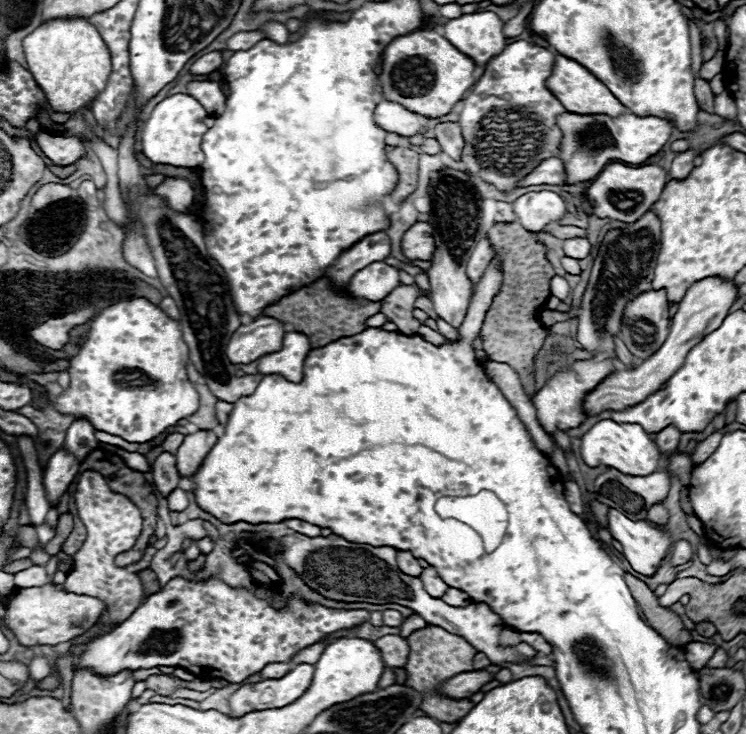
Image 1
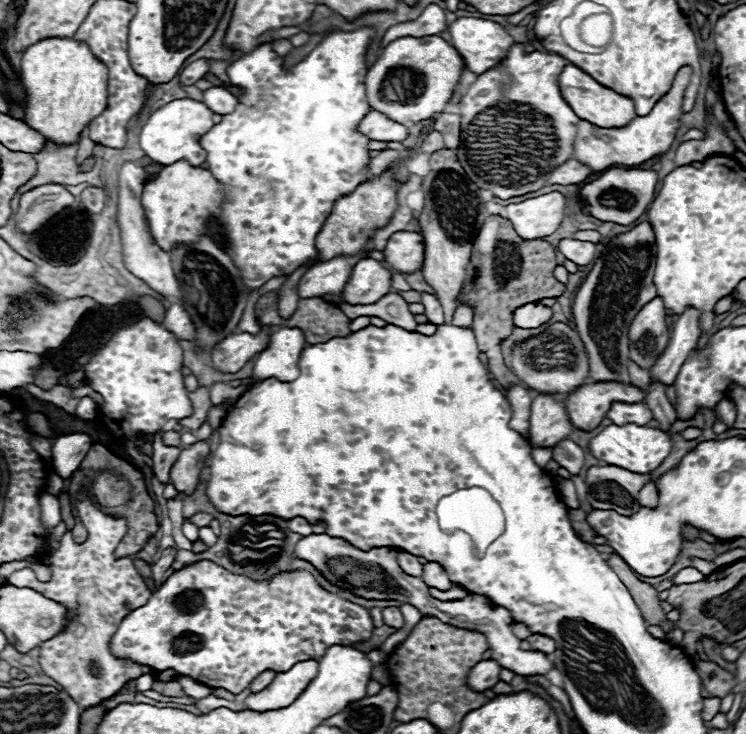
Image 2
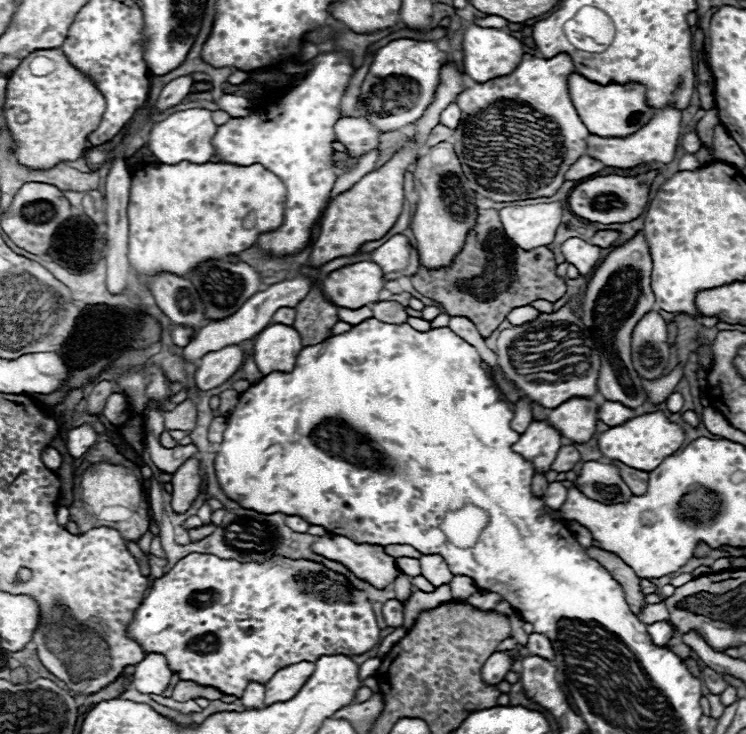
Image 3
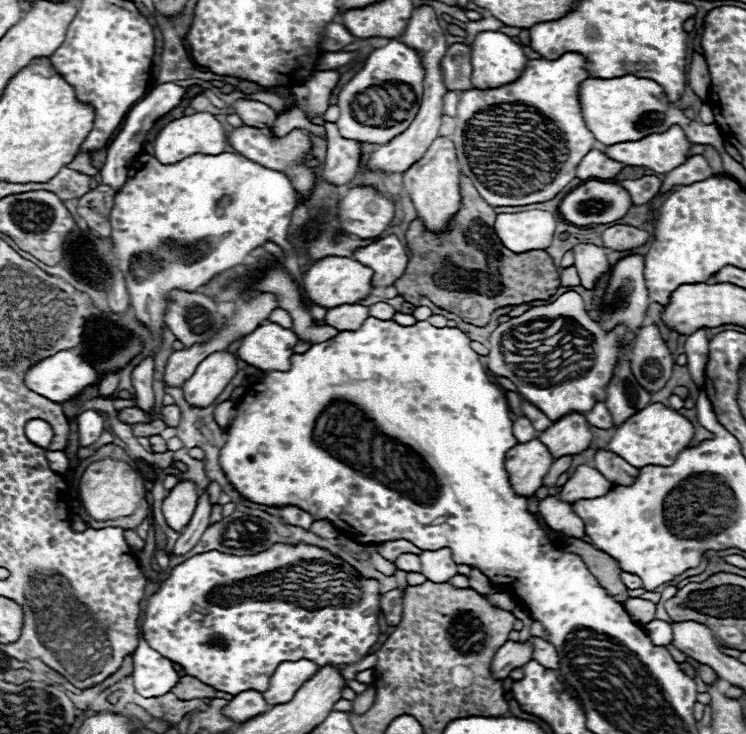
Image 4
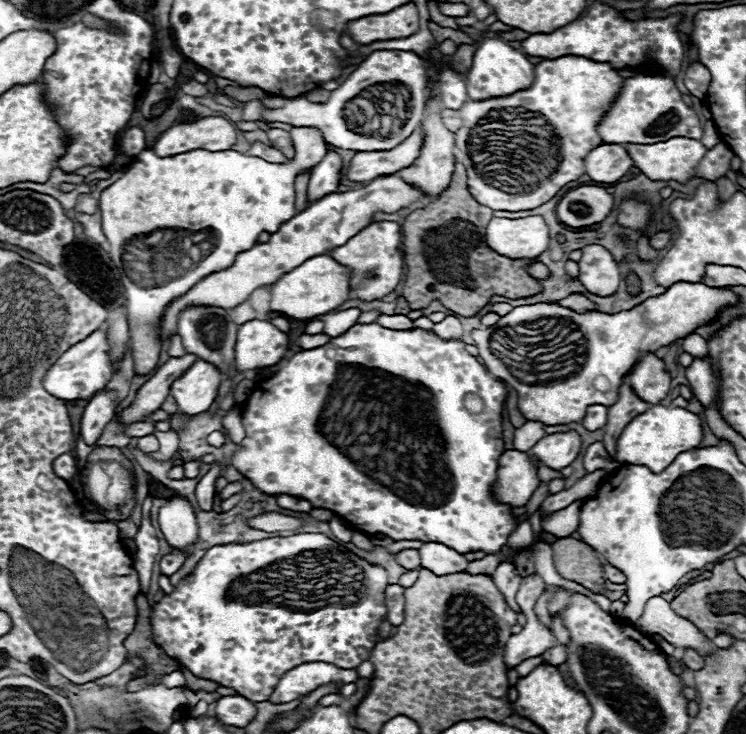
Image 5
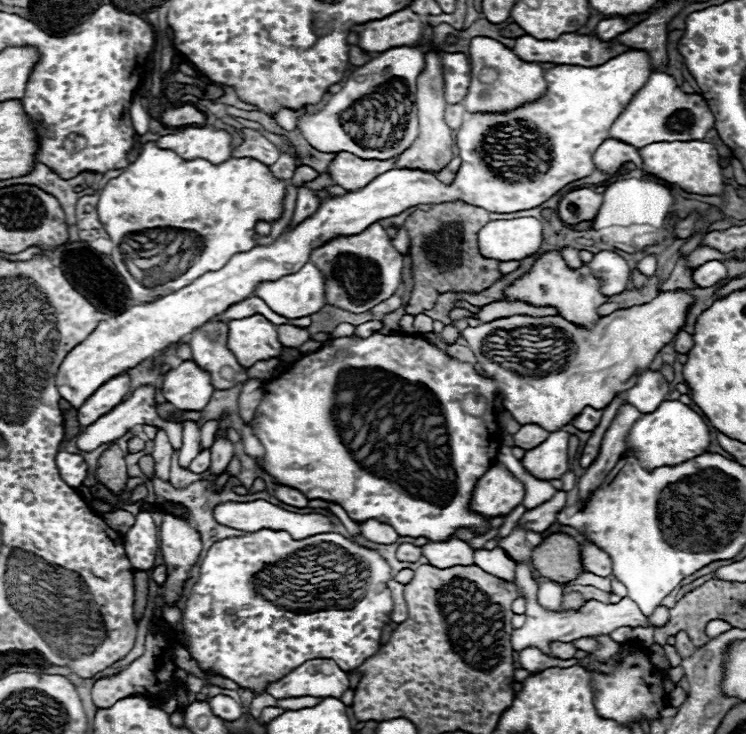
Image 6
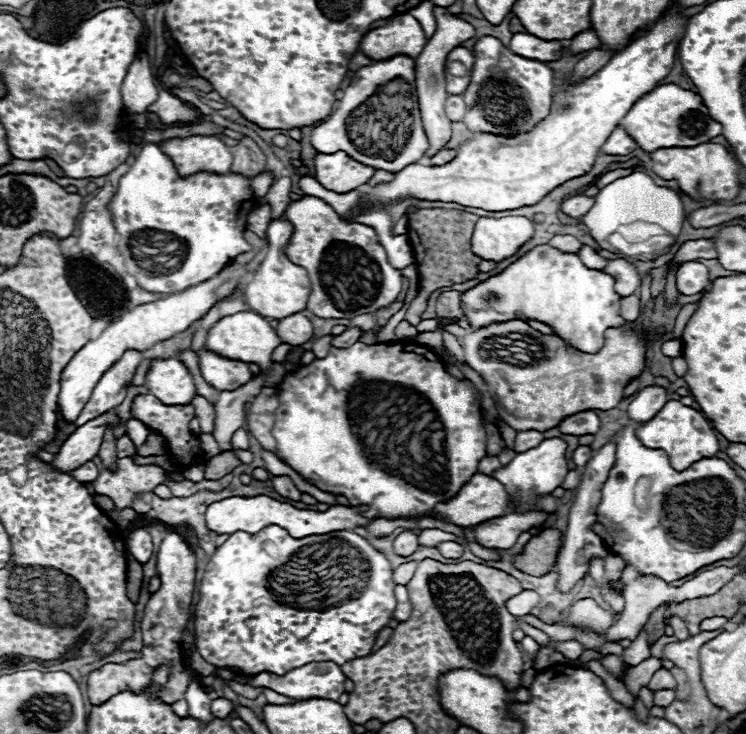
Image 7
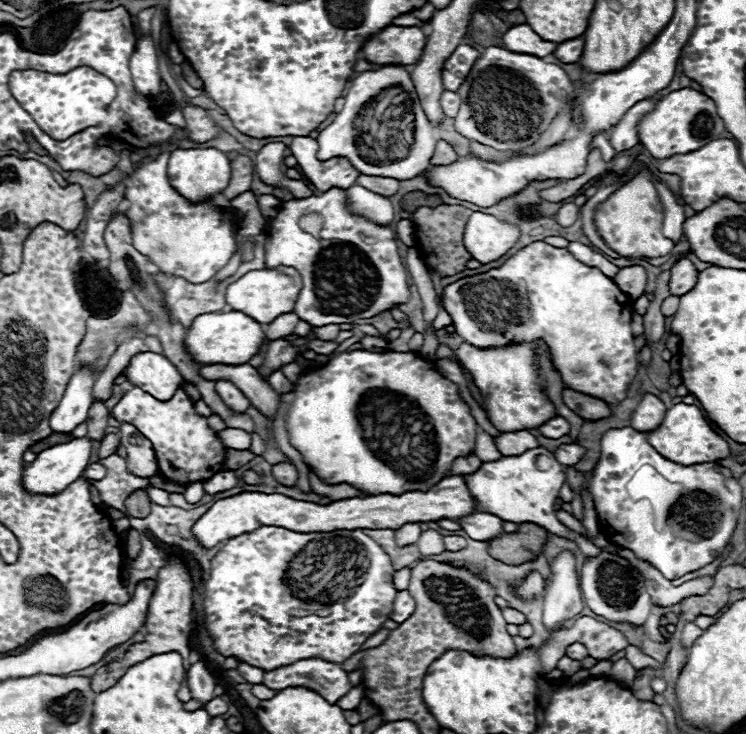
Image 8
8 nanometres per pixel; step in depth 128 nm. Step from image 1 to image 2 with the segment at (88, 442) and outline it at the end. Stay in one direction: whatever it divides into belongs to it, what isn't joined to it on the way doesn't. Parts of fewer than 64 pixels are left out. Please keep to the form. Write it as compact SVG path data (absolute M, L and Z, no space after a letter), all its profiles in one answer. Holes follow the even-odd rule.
M84 396L76 408L76 416L82 420L94 420L98 414L98 406L90 396Z

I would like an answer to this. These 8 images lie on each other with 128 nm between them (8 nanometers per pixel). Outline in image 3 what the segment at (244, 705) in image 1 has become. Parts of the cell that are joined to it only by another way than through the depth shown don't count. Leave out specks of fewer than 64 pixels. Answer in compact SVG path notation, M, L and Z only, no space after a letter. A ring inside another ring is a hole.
M196 552L178 560L168 574L154 580L148 596L136 610L134 622L128 626L128 634L142 646L144 652L164 654L168 666L178 672L182 680L194 680L202 686L214 686L224 694L240 698L248 682L266 684L270 680L266 684L266 706L270 706L272 702L286 702L288 698L294 698L300 686L304 686L304 682L312 676L312 662L316 662L316 658L320 658L322 654L364 654L380 642L380 628L376 624L374 610L368 604L366 592L356 590L348 584L344 576L324 568L318 562L272 556L270 560L258 564L224 560L214 554ZM314 578L318 578L322 588L314 586ZM268 590L272 594L272 604L276 604L278 608L268 608Z

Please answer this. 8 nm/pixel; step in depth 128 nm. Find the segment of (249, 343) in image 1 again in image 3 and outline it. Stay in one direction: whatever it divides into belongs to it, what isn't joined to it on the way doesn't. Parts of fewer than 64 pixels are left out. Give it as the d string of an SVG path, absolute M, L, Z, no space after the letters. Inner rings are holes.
M226 346L216 352L208 352L202 360L198 370L194 372L194 382L198 390L208 392L212 388L222 386L230 376L240 370L244 360L244 352L238 346Z

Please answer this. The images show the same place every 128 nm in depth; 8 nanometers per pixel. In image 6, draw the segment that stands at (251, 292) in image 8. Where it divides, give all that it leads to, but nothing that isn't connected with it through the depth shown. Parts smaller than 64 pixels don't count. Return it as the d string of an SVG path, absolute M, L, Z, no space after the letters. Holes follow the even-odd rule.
M300 188L298 190L298 204L296 204L296 212L292 216L292 222L286 230L292 230L294 226L298 226L300 222L304 222L308 216L312 216L320 206L320 200L316 196L314 190L308 190L308 188ZM311 262L298 272L260 282L254 296L262 298L266 306L284 318L302 318L318 312L324 302L324 276Z

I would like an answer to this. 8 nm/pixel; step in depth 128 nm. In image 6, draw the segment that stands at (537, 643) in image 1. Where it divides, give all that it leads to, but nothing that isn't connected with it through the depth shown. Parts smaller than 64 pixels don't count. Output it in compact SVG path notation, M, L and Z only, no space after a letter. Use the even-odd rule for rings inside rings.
M550 642L550 650L560 660L570 660L578 652L578 648L572 642Z

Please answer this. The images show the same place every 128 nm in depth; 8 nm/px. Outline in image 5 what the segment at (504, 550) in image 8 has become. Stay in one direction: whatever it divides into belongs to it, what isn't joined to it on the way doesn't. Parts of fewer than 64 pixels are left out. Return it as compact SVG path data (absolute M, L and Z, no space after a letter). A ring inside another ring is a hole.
M558 538L552 544L552 552L554 568L562 578L582 584L592 592L606 590L600 558L588 544L574 538Z

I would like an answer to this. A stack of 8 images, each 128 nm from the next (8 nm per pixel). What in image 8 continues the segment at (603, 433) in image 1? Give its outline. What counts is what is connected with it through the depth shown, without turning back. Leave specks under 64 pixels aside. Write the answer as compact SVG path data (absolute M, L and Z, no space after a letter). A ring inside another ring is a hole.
M690 404L672 406L666 412L664 422L660 424L660 428L648 434L648 440L664 458L668 458L668 460L672 460L672 462L676 462L680 466L716 462L720 458L730 456L728 442L710 428L706 418L702 416L702 410L698 410L698 406L690 406Z

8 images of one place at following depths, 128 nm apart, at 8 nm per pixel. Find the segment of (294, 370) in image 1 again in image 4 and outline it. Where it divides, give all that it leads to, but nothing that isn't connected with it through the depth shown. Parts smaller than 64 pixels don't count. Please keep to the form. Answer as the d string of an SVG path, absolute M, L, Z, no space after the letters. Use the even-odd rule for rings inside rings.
M268 322L242 338L238 358L260 370L288 370L296 342L292 330Z

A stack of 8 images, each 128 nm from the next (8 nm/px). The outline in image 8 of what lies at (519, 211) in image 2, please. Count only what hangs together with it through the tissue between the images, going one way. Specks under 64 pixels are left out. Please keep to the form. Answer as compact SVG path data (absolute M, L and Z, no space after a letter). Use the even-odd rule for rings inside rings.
M474 212L464 228L464 246L474 260L488 264L504 256L516 244L518 236L516 228L490 214Z

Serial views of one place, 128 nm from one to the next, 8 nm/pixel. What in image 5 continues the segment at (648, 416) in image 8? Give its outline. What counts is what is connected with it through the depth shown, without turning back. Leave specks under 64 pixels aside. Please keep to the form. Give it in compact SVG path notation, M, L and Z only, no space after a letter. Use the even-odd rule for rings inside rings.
M648 354L636 362L636 366L626 376L626 382L632 386L634 394L640 400L652 406L664 400L670 392L670 374L666 370L666 364L656 358L656 354Z

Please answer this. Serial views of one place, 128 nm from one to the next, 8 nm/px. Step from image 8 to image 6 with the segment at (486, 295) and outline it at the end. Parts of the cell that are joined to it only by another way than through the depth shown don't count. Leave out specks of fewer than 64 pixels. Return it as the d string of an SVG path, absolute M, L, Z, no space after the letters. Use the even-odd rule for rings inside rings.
M550 250L538 256L528 272L524 272L520 278L516 278L512 284L504 288L504 300L520 300L532 306L552 306L564 320L582 328L592 328L602 318L598 314L598 306L608 302L608 296L600 292L600 286L602 282L590 272L586 264L574 270L564 262L564 258L556 250Z

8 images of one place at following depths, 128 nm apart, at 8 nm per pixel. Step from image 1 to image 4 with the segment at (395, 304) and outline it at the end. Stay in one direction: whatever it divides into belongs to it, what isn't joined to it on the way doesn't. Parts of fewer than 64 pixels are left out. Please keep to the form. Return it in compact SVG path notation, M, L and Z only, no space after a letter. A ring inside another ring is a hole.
M378 302L378 304L372 304L372 306L370 306L370 316L374 316L374 318L390 320L394 314L396 314L394 308L388 306L388 304L384 304L384 302Z

